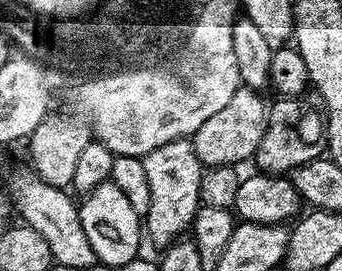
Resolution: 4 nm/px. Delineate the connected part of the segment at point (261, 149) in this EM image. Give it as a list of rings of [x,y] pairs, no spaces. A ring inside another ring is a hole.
[[[278,98],[275,101],[268,112],[266,133],[252,160],[262,167],[259,169],[263,173],[292,174],[326,152],[326,117],[317,107],[314,109],[305,104],[302,98]]]

